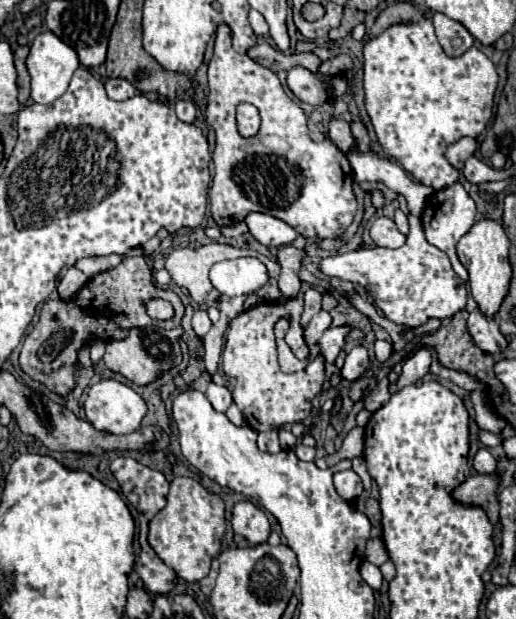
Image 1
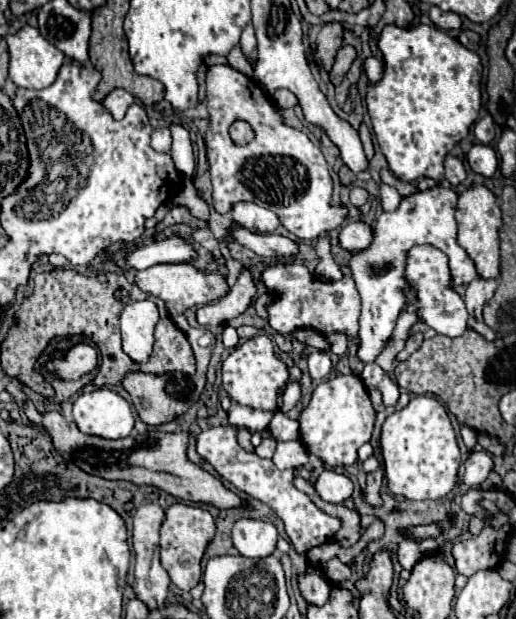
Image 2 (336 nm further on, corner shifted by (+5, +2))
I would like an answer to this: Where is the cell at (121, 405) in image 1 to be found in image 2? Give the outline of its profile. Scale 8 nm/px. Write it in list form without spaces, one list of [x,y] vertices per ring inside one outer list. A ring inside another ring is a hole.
[[[109,388],[79,394],[73,402],[73,418],[83,434],[99,438],[127,438],[135,422],[131,406]]]

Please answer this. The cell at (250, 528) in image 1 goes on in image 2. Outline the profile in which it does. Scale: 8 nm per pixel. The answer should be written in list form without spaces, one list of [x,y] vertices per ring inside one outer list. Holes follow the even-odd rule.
[[[241,518],[233,526],[235,542],[233,546],[245,558],[265,558],[275,552],[277,546],[277,528],[271,522]]]

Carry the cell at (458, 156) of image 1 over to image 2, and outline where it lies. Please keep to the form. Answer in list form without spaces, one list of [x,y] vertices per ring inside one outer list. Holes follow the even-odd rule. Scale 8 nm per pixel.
[[[451,154],[445,158],[445,178],[451,186],[459,186],[465,180],[465,168],[463,168],[461,160]]]

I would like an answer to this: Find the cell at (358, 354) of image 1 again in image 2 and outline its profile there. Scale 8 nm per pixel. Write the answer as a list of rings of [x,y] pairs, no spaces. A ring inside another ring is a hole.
[[[435,186],[423,192],[415,192],[411,196],[401,198],[399,208],[393,212],[383,212],[377,218],[373,228],[373,242],[361,252],[355,252],[349,260],[351,278],[359,290],[363,308],[361,308],[361,328],[359,328],[359,358],[363,362],[373,362],[379,352],[385,348],[385,340],[389,340],[397,316],[407,304],[407,294],[411,290],[409,280],[405,278],[405,264],[407,264],[407,250],[411,246],[429,244],[439,248],[449,258],[451,270],[451,284],[469,284],[477,272],[475,264],[471,262],[469,254],[457,244],[457,222],[455,222],[455,206],[457,194],[451,188]]]

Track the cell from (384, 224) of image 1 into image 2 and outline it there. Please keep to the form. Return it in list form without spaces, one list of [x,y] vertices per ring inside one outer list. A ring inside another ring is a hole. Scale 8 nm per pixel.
[[[351,222],[339,232],[339,246],[349,252],[365,250],[373,240],[373,230],[365,222]]]

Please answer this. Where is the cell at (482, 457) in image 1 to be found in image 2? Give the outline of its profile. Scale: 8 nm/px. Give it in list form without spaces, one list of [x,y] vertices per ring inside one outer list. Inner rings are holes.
[[[481,450],[481,452],[471,452],[469,454],[469,458],[467,458],[467,462],[465,462],[465,474],[463,474],[463,482],[467,484],[467,486],[479,486],[487,476],[489,476],[489,472],[493,470],[493,460],[491,460],[491,456],[485,452],[485,450]]]

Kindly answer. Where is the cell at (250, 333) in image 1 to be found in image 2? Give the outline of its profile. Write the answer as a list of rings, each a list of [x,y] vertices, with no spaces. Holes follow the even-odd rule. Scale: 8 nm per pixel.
[[[255,336],[251,340],[245,340],[223,360],[223,388],[227,394],[251,408],[261,408],[261,410],[275,410],[275,400],[277,400],[277,388],[287,386],[289,382],[289,372],[287,366],[277,358],[273,342],[267,336]]]

